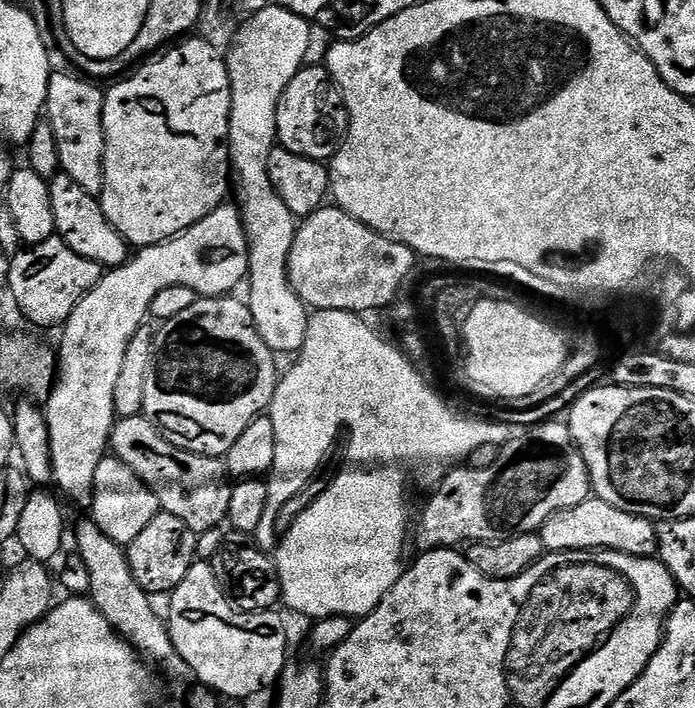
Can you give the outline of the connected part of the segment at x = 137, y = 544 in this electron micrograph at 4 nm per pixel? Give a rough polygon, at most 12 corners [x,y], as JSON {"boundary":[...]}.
{"boundary":[[160,510],[126,545],[134,582],[171,594],[198,559],[198,533]]}

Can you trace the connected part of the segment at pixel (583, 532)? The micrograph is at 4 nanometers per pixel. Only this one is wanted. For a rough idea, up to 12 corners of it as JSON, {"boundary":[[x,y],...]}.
{"boundary":[[595,498],[550,514],[545,553],[655,557],[656,524]]}

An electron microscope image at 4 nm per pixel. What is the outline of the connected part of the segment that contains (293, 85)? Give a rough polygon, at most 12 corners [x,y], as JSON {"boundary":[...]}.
{"boundary":[[304,66],[277,104],[279,147],[331,161],[348,111],[324,66]]}

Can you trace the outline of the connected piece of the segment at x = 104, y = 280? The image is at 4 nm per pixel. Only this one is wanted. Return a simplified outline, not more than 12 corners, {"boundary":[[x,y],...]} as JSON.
{"boundary":[[225,202],[105,271],[62,325],[46,401],[52,479],[92,507],[114,385],[158,290],[235,293]]}

